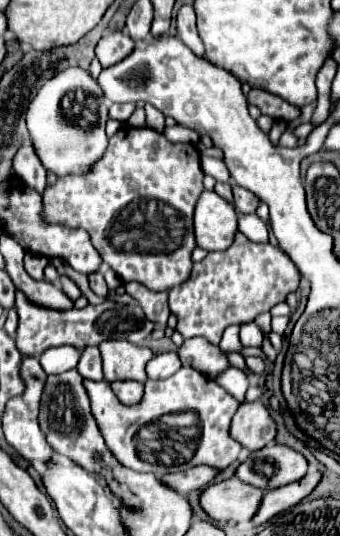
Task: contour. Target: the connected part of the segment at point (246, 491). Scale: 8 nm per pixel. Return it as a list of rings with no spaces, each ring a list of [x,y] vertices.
[[[230,478],[224,482],[210,484],[202,496],[202,508],[214,520],[250,520],[260,508],[264,498],[264,490],[250,486],[238,478]]]

